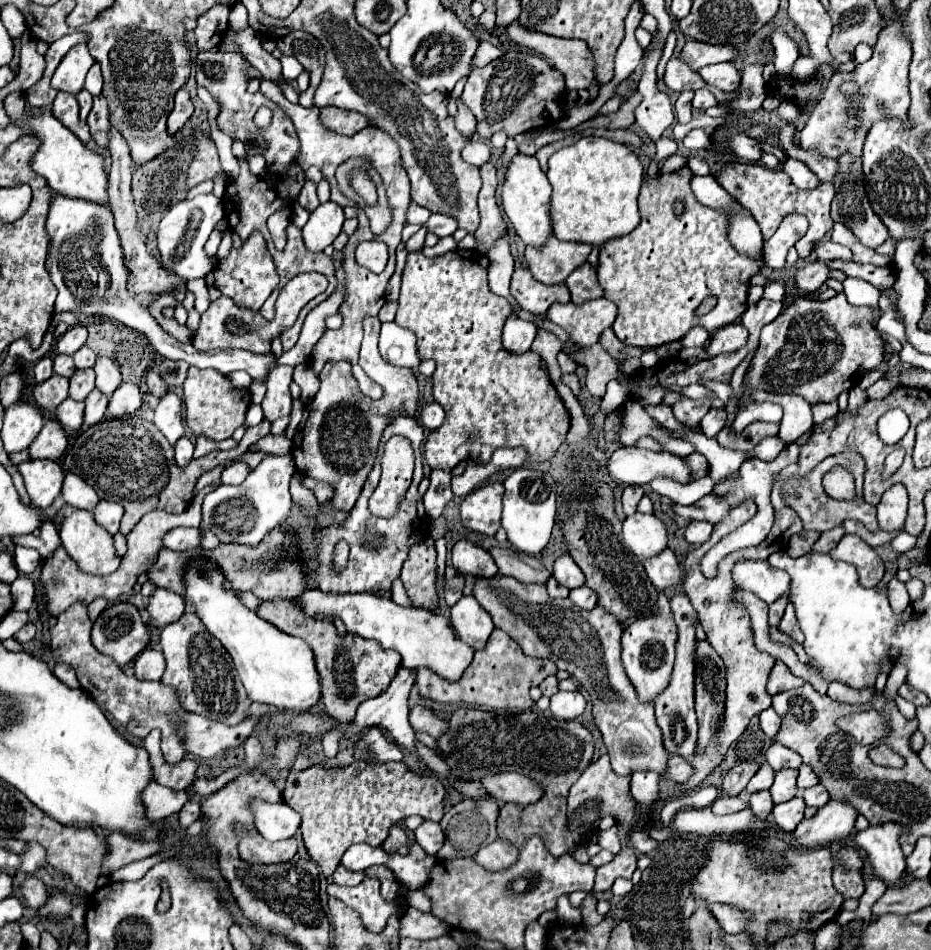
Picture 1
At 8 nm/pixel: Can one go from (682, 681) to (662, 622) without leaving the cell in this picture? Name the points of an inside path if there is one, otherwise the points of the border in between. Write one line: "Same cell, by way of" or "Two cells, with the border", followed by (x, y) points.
Two cells, with the border (653, 703), (661, 694), (661, 691), (668, 687), (675, 664), (678, 627), (670, 608), (669, 598)

